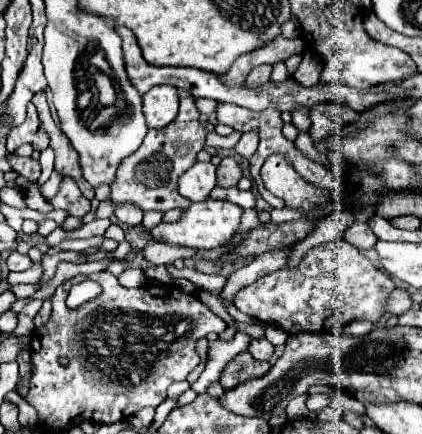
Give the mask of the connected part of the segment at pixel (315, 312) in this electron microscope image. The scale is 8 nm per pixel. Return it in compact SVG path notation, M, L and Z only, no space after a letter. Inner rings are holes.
M342 241L334 249L334 243L322 243L310 249L298 267L274 271L244 287L236 295L236 307L288 335L328 333L360 319L378 323L386 313L384 307L394 287L392 277L354 245Z

